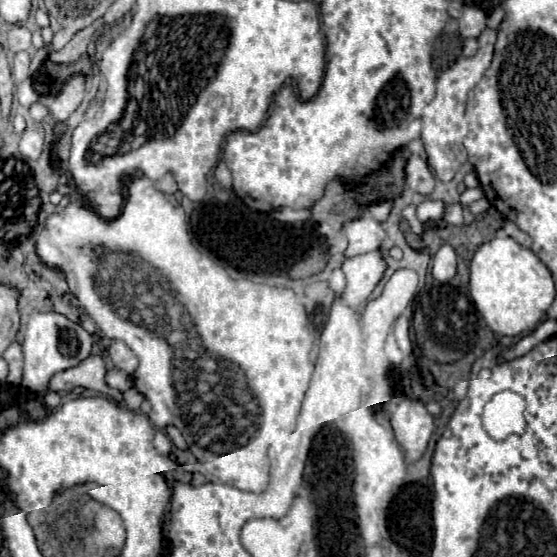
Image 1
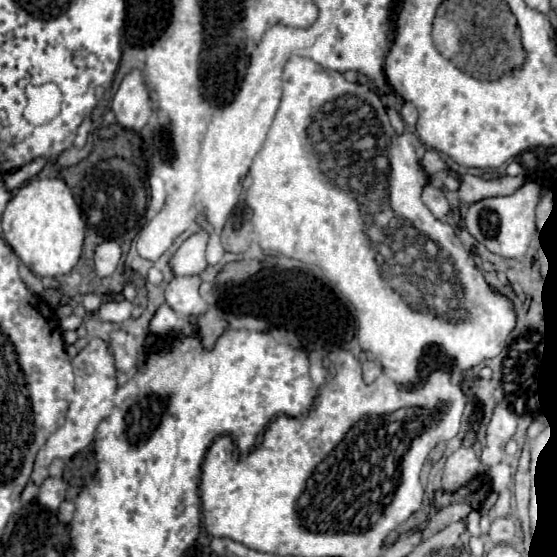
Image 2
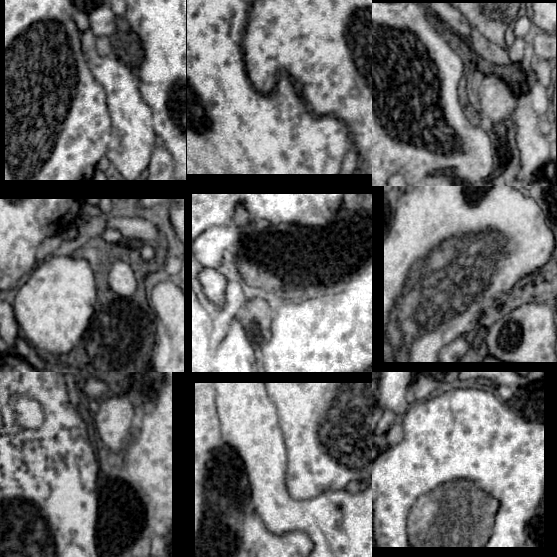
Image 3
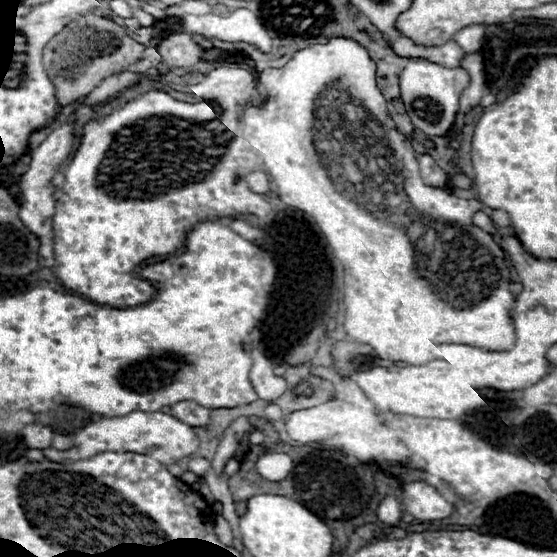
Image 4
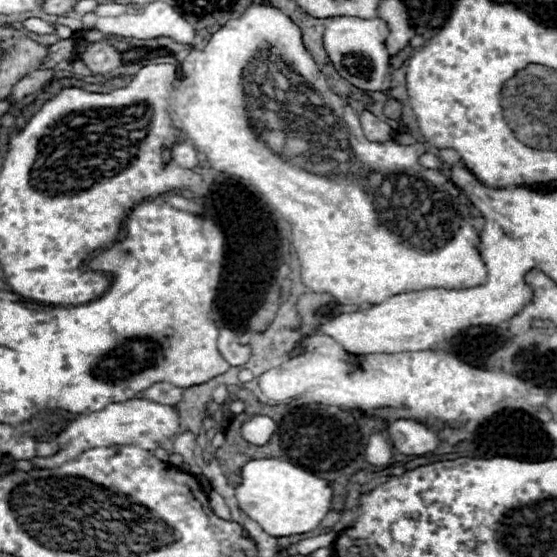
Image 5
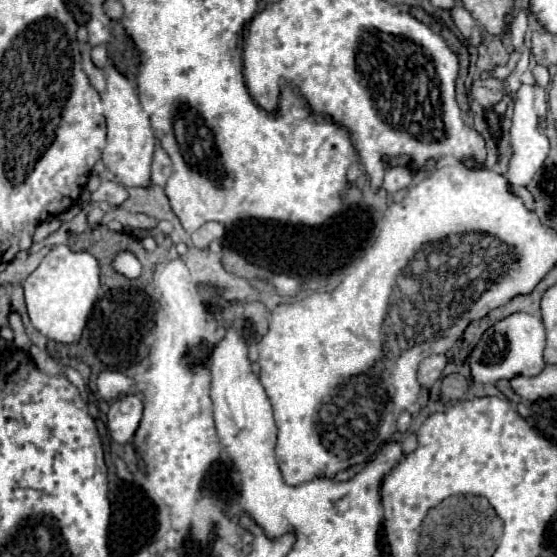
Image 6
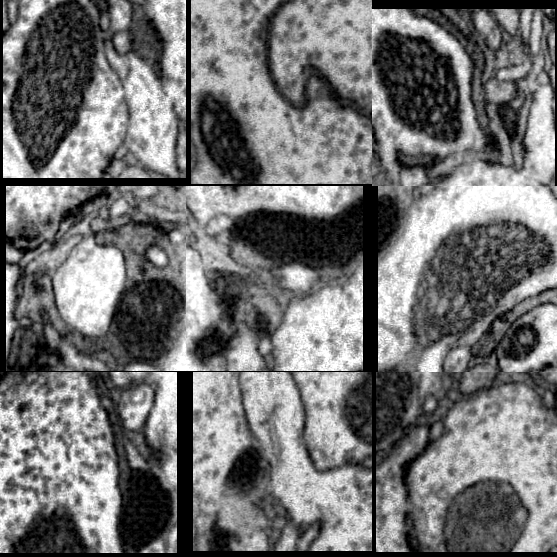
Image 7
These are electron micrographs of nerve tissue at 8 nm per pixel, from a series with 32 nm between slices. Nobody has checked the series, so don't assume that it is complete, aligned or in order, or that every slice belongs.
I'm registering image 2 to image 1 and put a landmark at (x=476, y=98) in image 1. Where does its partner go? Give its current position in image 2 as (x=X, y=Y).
(x=55, y=418)

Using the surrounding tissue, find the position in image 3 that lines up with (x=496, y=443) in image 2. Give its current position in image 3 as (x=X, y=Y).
(x=531, y=131)

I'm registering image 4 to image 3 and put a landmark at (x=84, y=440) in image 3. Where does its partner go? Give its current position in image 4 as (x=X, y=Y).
(x=439, y=535)

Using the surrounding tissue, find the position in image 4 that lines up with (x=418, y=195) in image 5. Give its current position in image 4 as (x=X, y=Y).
(x=462, y=250)

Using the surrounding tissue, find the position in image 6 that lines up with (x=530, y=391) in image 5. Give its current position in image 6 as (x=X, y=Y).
(x=177, y=535)

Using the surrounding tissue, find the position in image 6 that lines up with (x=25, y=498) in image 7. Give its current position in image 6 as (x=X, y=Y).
(x=12, y=509)

